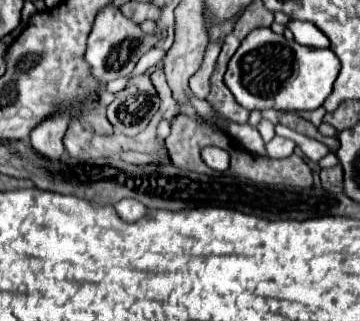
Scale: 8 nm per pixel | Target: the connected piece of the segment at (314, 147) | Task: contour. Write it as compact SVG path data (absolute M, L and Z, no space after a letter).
M278 124L278 126L276 126L276 134L282 136L282 138L294 140L294 142L300 146L300 150L304 152L304 156L306 156L308 160L312 160L312 162L318 162L320 158L324 158L324 156L330 152L328 146L324 146L322 142L318 142L318 140L314 140L314 138L308 138L308 136L300 134L300 132L292 130L292 128L288 128L288 126Z

